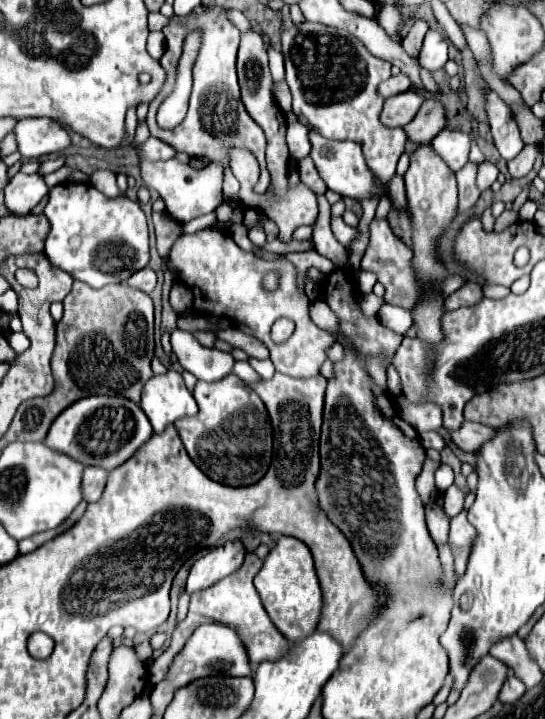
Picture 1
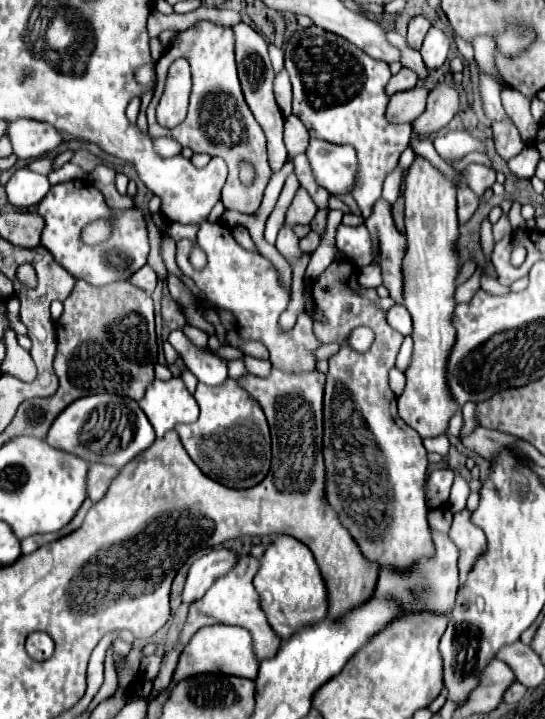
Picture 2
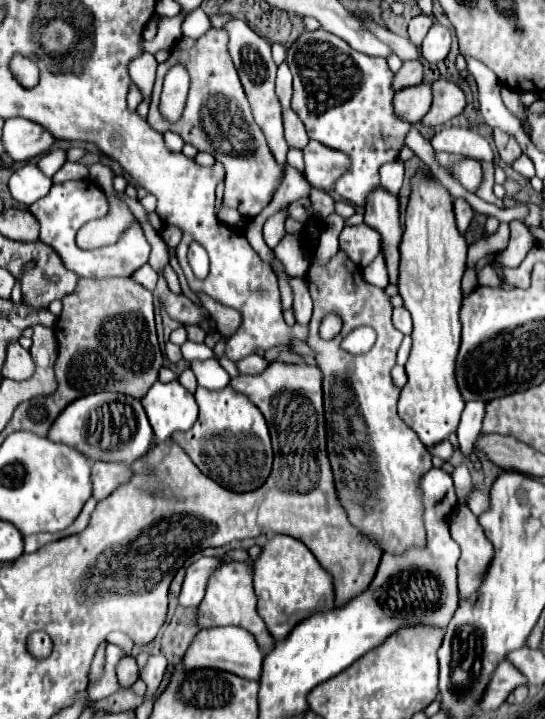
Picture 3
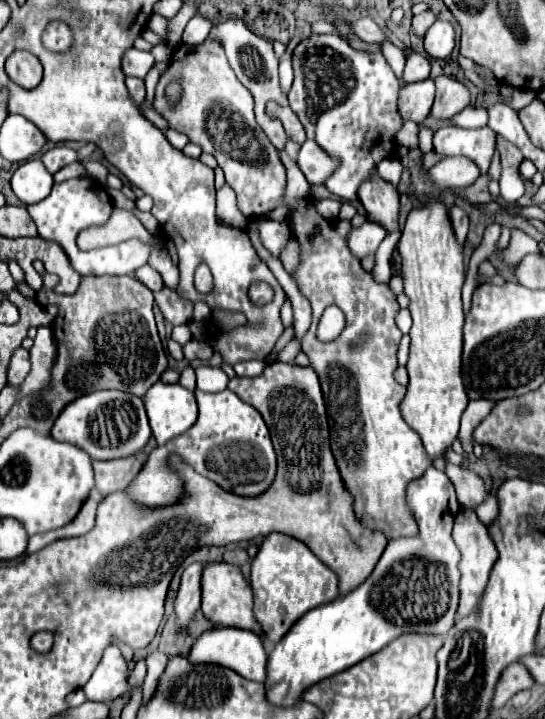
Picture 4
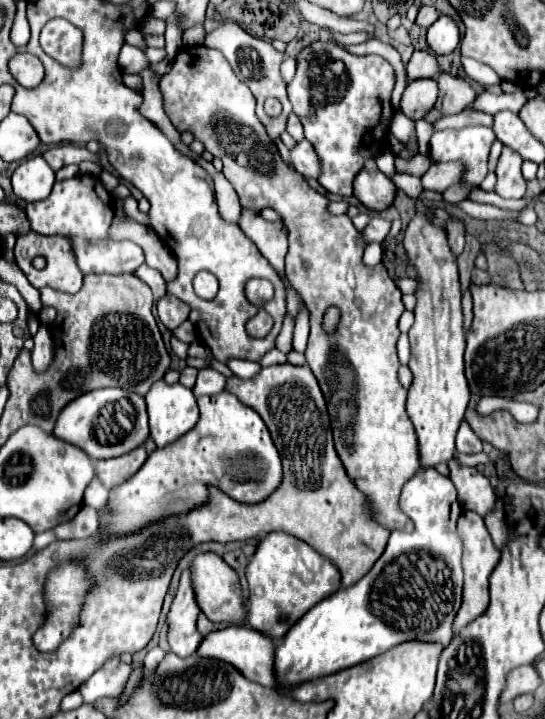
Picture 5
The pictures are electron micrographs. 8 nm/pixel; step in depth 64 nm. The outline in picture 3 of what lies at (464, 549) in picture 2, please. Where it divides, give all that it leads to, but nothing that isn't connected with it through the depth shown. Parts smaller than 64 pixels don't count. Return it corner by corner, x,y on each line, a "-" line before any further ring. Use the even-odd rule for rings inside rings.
466,504
458,506
456,512
452,512
450,534
462,550
462,556
458,560
460,600
468,600
472,594
478,592
486,576
484,572
492,562
494,546
486,538
478,518
472,514
472,510

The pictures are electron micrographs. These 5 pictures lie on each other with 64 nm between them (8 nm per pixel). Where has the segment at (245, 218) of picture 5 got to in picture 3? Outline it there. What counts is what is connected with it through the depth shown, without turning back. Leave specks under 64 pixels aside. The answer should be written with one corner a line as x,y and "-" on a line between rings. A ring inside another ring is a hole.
278,212
278,214
274,214
272,218
266,220
266,224
264,224
264,240
266,240
266,244
270,248
276,248
280,244
280,240
286,236
284,220
286,220
284,212

